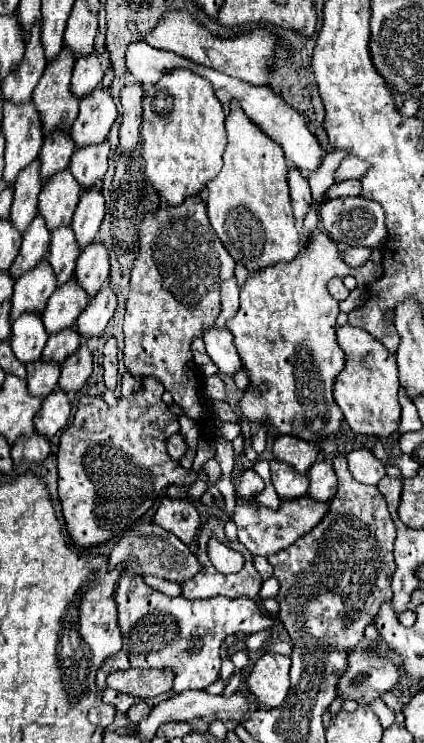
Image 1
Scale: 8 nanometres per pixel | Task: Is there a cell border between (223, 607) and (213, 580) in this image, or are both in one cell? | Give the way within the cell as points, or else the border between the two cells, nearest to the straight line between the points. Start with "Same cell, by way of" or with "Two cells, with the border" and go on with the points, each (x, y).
Two cells, with the border (181, 595), (187, 599), (204, 599), (214, 596), (251, 598), (259, 605), (262, 614), (268, 617)

